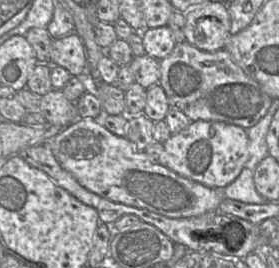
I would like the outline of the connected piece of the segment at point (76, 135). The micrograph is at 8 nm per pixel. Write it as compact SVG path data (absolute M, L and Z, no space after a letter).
M77 118L51 140L52 152L60 165L87 190L112 202L147 209L168 218L197 217L218 211L223 199L222 190L208 188L185 178L154 161L144 150L139 150L126 138L106 129L100 119Z

